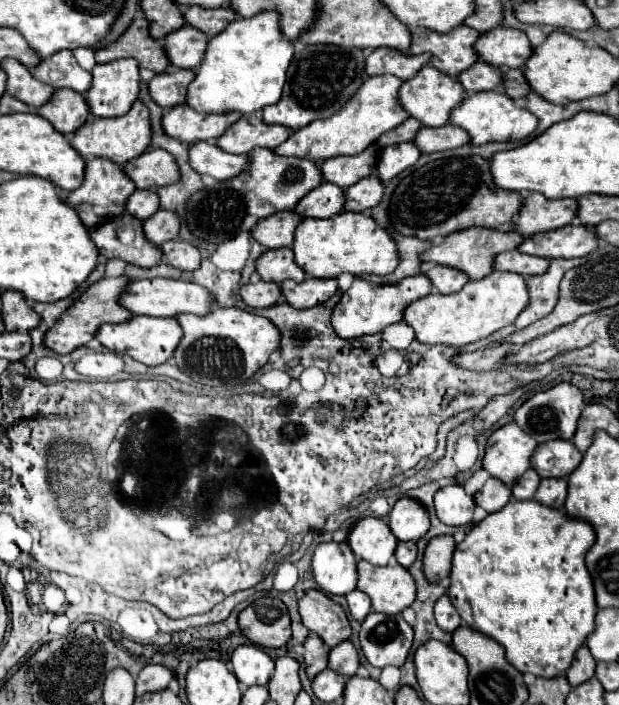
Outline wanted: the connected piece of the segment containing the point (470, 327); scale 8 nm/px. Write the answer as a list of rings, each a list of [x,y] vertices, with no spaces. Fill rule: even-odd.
[[[492,271],[480,281],[468,281],[462,291],[454,295],[430,293],[420,301],[414,301],[412,305],[408,305],[402,321],[414,329],[418,343],[464,347],[468,343],[486,339],[498,329],[514,323],[514,319],[526,305],[528,287],[524,277],[518,273]]]

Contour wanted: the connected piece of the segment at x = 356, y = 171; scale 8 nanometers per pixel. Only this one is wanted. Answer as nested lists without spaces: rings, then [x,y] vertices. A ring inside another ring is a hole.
[[[370,145],[364,153],[354,157],[334,157],[330,161],[324,161],[320,171],[322,179],[328,183],[334,183],[342,189],[348,189],[356,181],[368,177],[376,165],[376,153],[378,147]]]

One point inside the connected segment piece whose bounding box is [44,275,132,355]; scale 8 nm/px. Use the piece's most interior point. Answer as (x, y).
(98, 304)

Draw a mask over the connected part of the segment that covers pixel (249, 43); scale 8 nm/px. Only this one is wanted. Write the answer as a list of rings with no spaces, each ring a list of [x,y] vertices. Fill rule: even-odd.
[[[264,11],[248,19],[236,19],[232,21],[222,33],[212,37],[206,47],[204,61],[196,69],[194,81],[188,85],[186,93],[186,105],[190,105],[198,113],[242,113],[250,115],[254,111],[264,109],[266,105],[274,105],[280,95],[286,81],[286,69],[294,55],[294,43],[288,41],[280,29],[278,29],[278,13]]]

